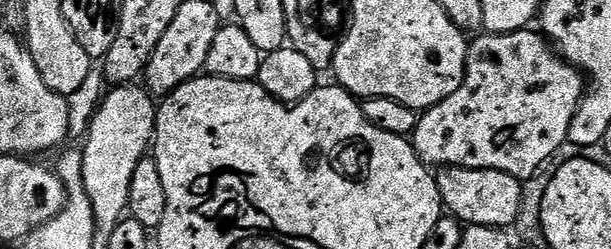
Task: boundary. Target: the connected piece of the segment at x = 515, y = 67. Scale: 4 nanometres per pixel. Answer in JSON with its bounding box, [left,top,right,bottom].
[412,31,584,181]

